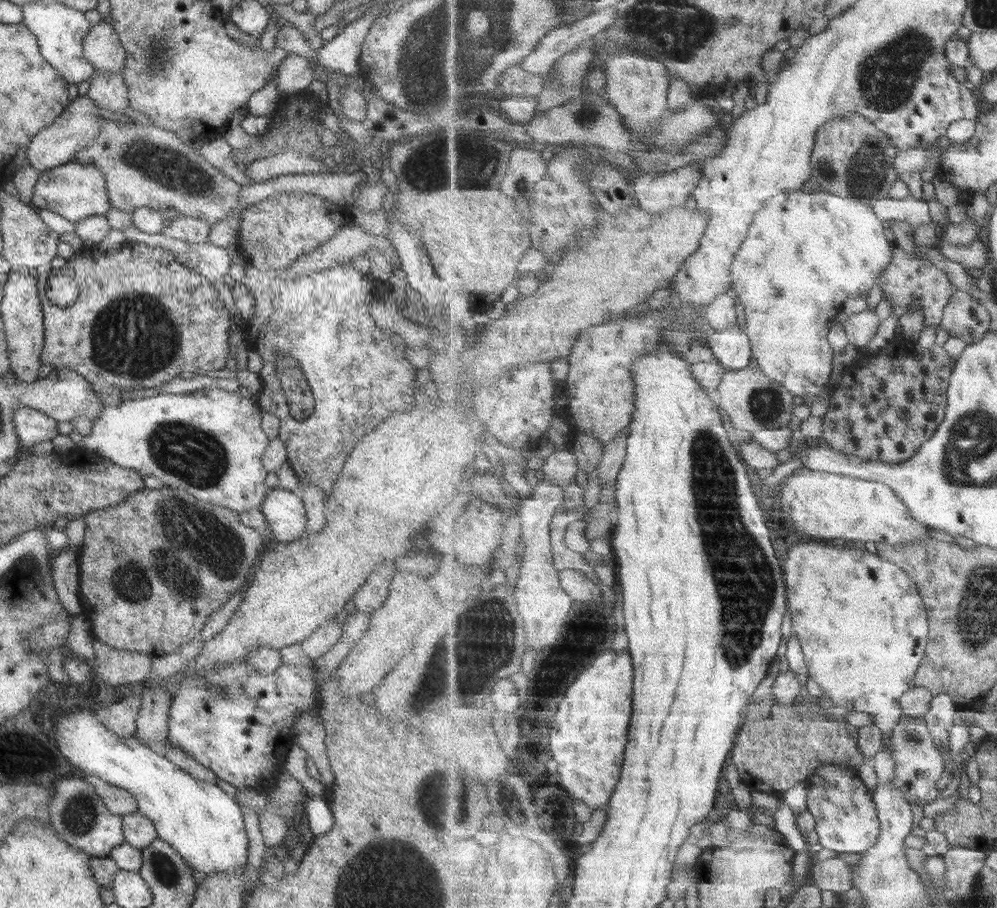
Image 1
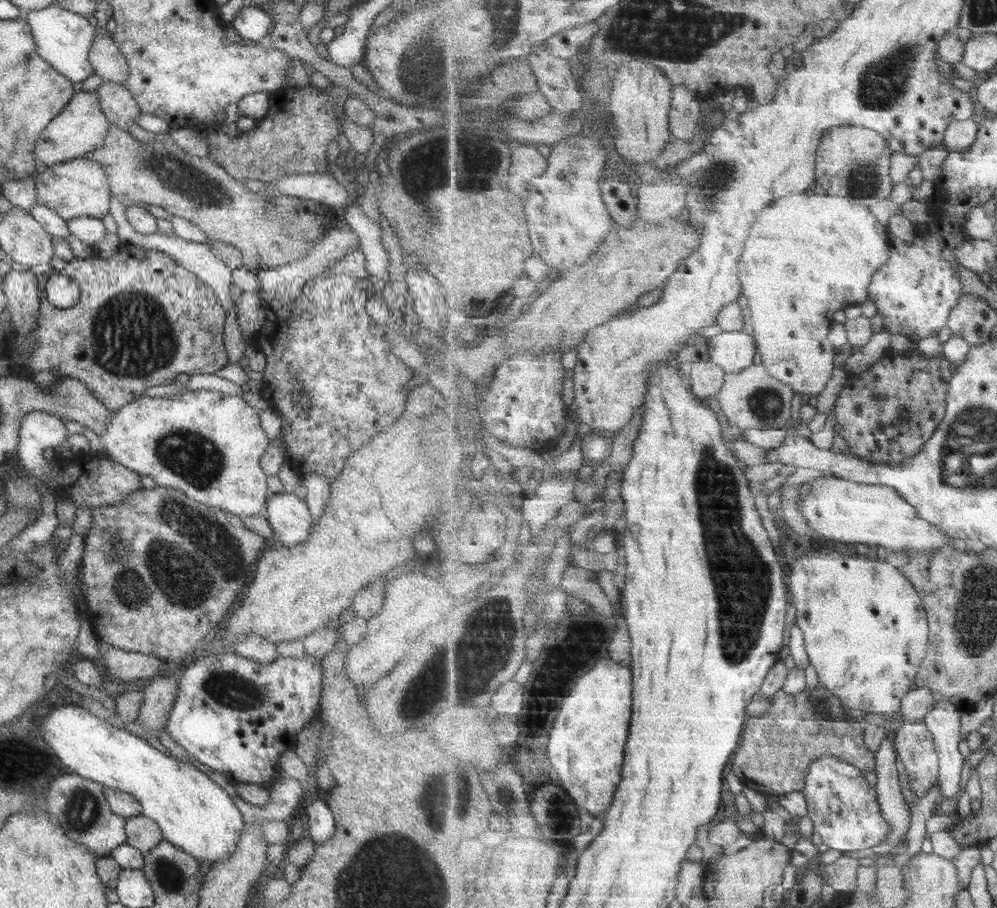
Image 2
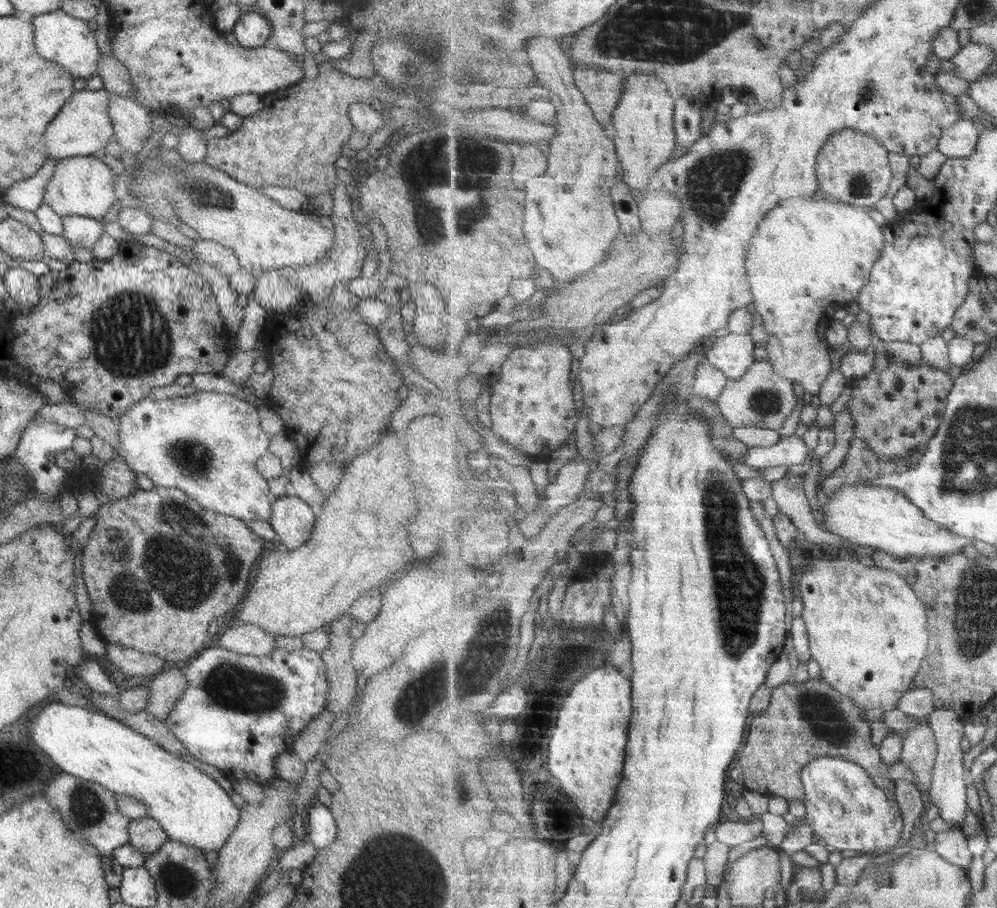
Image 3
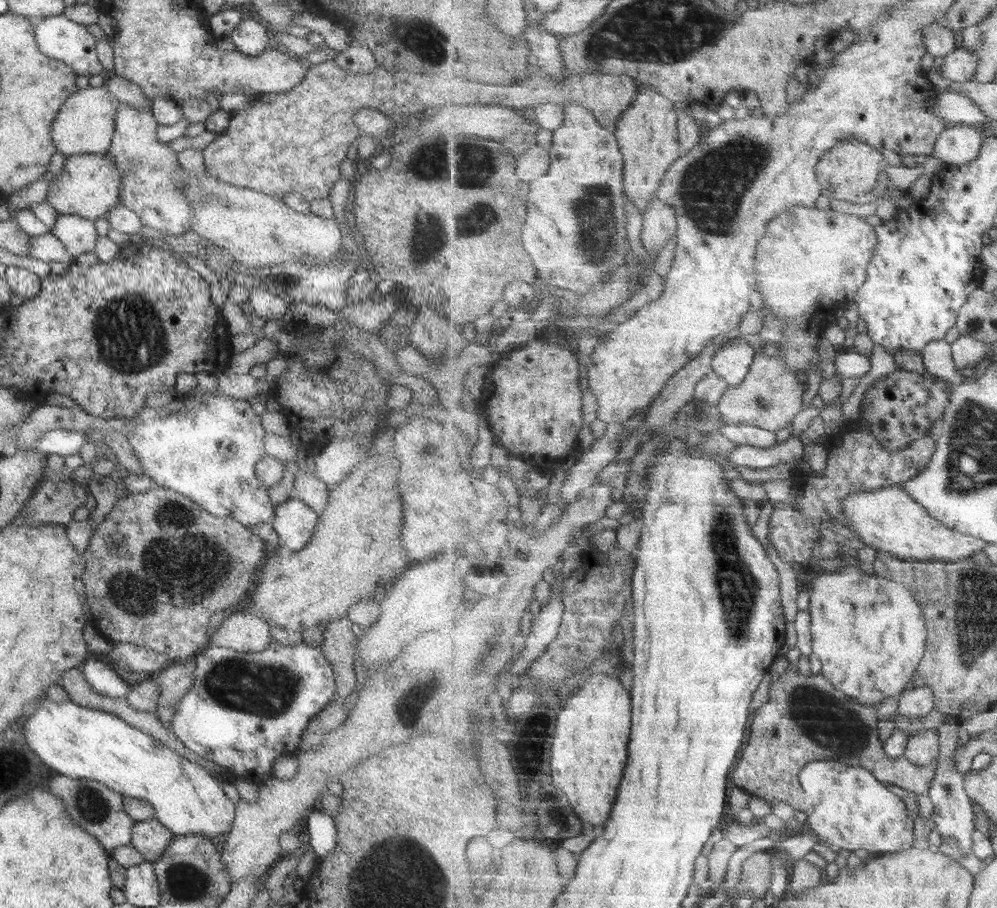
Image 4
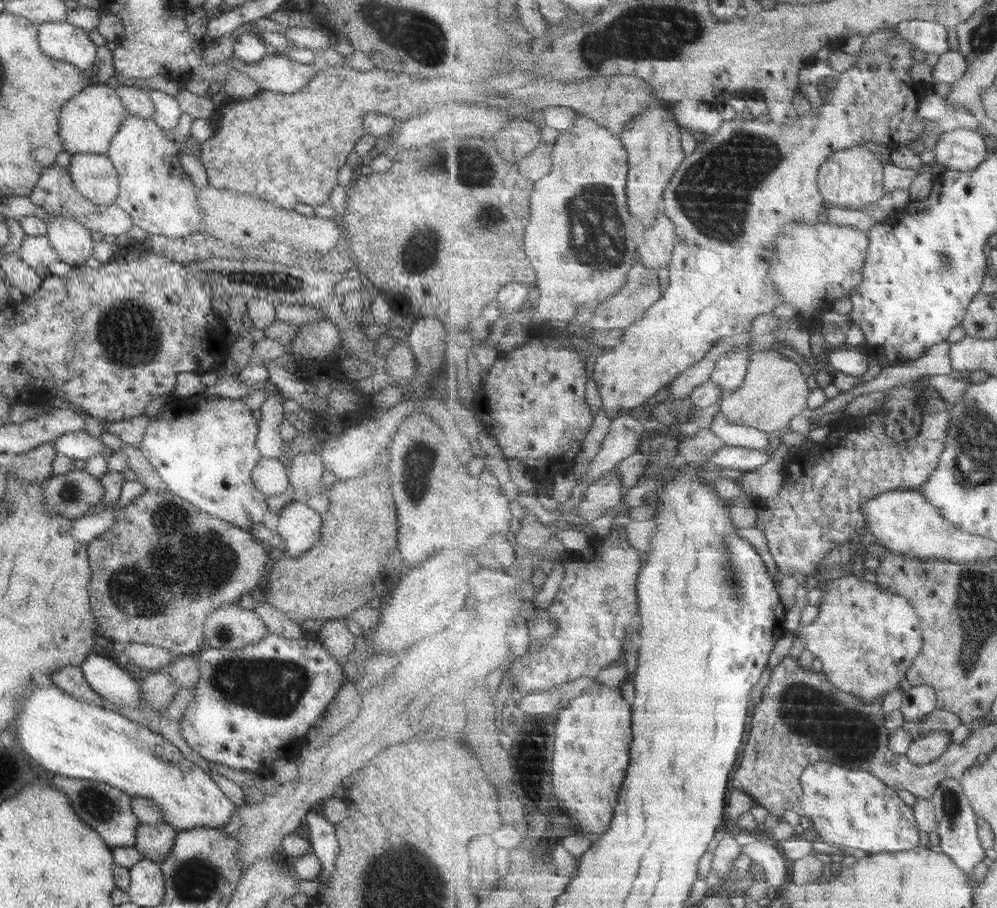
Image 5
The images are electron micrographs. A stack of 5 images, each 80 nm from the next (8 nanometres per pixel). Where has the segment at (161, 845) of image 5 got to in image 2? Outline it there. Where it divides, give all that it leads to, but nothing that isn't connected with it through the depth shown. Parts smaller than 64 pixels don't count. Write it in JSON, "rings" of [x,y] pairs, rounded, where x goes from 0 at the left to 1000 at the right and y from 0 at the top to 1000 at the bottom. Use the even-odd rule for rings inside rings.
{"rings":[[[143,896],[125,902],[126,928],[142,939],[149,938],[156,930],[163,926],[159,914],[155,905],[145,901]]]}

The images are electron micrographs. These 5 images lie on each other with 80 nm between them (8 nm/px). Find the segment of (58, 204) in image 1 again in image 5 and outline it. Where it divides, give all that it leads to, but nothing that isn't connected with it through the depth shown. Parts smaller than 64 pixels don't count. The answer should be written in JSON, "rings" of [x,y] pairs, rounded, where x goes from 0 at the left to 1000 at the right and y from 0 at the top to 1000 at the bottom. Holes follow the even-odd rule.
{"rings":[[[73,170],[67,183],[74,208],[94,226],[109,227],[118,215],[118,192],[106,171]]]}

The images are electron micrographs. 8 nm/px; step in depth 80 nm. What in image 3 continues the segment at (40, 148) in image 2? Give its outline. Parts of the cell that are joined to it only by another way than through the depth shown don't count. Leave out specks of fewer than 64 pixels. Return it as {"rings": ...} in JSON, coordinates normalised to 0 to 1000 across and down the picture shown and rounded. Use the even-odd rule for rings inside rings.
{"rings":[[[83,97],[74,101],[52,130],[42,150],[46,161],[47,174],[59,176],[65,173],[93,171],[105,162],[113,151],[108,115],[108,101],[106,99],[90,100]]]}

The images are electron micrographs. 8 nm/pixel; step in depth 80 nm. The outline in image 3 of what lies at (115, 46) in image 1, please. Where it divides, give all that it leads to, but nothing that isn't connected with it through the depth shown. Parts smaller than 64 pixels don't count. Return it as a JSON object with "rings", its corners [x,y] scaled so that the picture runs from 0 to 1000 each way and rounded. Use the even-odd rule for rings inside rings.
{"rings":[[[98,61],[97,84],[101,85],[102,98],[119,106],[133,108],[134,95],[132,94],[127,76],[112,61]]]}

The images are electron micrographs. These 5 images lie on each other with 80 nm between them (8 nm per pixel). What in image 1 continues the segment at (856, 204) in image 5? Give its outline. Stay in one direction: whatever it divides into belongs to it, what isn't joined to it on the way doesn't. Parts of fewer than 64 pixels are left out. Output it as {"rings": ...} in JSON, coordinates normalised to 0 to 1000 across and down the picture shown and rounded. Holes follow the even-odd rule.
{"rings":[[[865,126],[843,128],[839,132],[828,134],[819,146],[818,163],[816,163],[813,178],[815,180],[814,192],[823,203],[823,209],[834,214],[871,221],[887,219],[893,216],[897,200],[902,196],[898,180],[902,167],[903,165],[895,157],[895,152],[892,152],[891,148],[880,141]]]}

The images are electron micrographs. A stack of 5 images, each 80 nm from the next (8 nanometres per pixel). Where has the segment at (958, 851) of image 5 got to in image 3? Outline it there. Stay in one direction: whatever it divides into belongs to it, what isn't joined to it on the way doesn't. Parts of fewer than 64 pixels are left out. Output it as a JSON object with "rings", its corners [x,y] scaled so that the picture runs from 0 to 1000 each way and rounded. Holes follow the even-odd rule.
{"rings":[[[955,780],[940,781],[932,789],[932,800],[939,808],[939,818],[941,819],[941,831],[938,848],[936,848],[936,859],[933,876],[933,884],[938,885],[943,893],[944,902],[956,909],[962,909],[965,912],[970,901],[970,865],[971,851],[966,844],[966,811],[969,811],[968,794],[963,786],[960,786]]]}

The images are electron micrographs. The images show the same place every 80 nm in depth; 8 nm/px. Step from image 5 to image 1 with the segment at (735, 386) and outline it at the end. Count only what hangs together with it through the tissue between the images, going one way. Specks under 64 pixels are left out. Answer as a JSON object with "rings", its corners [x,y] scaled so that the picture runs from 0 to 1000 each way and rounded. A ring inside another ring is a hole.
{"rings":[[[742,357],[729,363],[717,363],[711,370],[710,380],[719,399],[729,407],[741,407],[754,401],[753,374]]]}

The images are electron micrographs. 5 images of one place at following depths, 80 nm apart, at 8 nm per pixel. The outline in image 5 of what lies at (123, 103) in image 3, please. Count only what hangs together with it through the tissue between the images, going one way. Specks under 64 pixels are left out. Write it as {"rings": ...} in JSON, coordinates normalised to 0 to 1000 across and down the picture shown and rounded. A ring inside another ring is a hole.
{"rings":[[[128,126],[113,149],[105,171],[118,192],[118,215],[114,224],[130,240],[133,249],[148,259],[173,263],[198,256],[204,258],[200,209],[182,185],[179,159],[168,154],[166,148],[153,132]]]}

